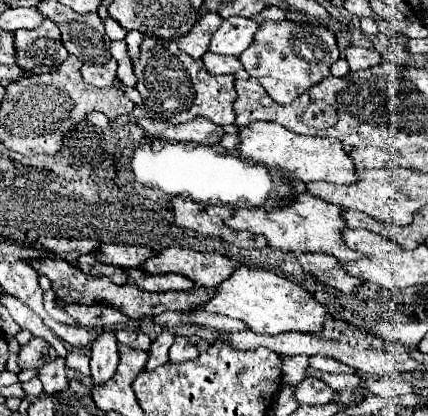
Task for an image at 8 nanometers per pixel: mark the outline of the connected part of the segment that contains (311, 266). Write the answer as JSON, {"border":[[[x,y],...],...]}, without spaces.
{"border":[[[317,252],[315,254],[303,254],[303,256],[299,256],[299,262],[307,274],[315,276],[319,282],[333,286],[345,294],[353,294],[355,288],[365,284],[363,278],[349,276],[347,270],[343,268],[343,264],[329,254],[317,254]]]}

